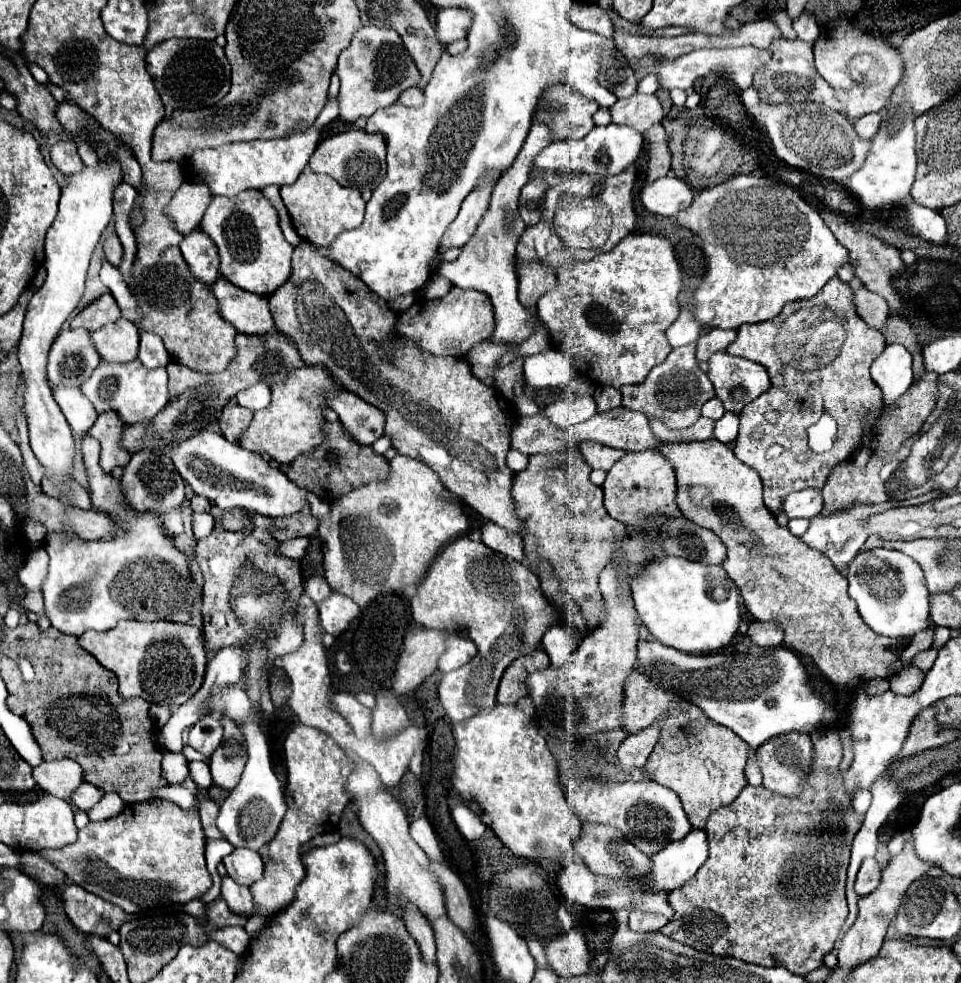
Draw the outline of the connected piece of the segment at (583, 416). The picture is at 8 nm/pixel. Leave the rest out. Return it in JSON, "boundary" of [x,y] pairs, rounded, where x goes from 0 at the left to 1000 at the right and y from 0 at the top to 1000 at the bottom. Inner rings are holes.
{"boundary":[[[595,401],[587,407],[581,407],[566,417],[568,425],[583,437],[593,437],[595,433],[612,427],[620,421],[620,409],[614,401]]]}

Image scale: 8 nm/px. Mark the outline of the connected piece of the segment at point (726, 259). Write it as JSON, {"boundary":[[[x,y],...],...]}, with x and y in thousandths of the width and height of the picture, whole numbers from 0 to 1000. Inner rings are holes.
{"boundary":[[[776,177],[776,179],[764,179],[747,189],[741,189],[741,191],[735,191],[735,193],[728,193],[720,208],[716,212],[712,212],[708,218],[706,218],[706,228],[720,234],[722,238],[726,238],[732,244],[732,256],[735,260],[736,275],[735,279],[730,281],[728,291],[724,293],[722,301],[722,323],[728,328],[728,330],[735,330],[735,332],[741,332],[741,334],[755,334],[755,336],[768,336],[772,330],[776,328],[795,328],[795,326],[801,326],[805,323],[814,311],[818,307],[824,307],[824,305],[837,305],[837,303],[845,303],[847,299],[853,297],[853,293],[870,281],[870,273],[878,267],[882,267],[882,256],[878,254],[878,250],[872,248],[872,244],[868,242],[868,238],[864,236],[864,232],[857,228],[857,224],[853,222],[853,218],[843,212],[822,189],[818,189],[816,185],[810,185],[810,183],[801,183],[801,181],[795,181],[795,179],[785,179],[785,177]]]}

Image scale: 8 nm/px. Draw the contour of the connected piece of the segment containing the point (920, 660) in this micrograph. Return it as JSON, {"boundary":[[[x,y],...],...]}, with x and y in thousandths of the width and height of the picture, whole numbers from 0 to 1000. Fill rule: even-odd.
{"boundary":[[[966,660],[960,663],[957,663],[953,666],[950,671],[950,675],[956,679],[960,684],[965,684],[971,678],[975,669],[976,661]]]}

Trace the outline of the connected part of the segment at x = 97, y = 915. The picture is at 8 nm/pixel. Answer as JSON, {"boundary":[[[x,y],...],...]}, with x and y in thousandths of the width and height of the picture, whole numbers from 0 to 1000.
{"boundary":[[[65,899],[60,901],[60,907],[67,914],[71,934],[89,950],[112,954],[117,948],[123,948],[129,938],[133,938],[133,930],[127,924],[89,907],[85,901]]]}

